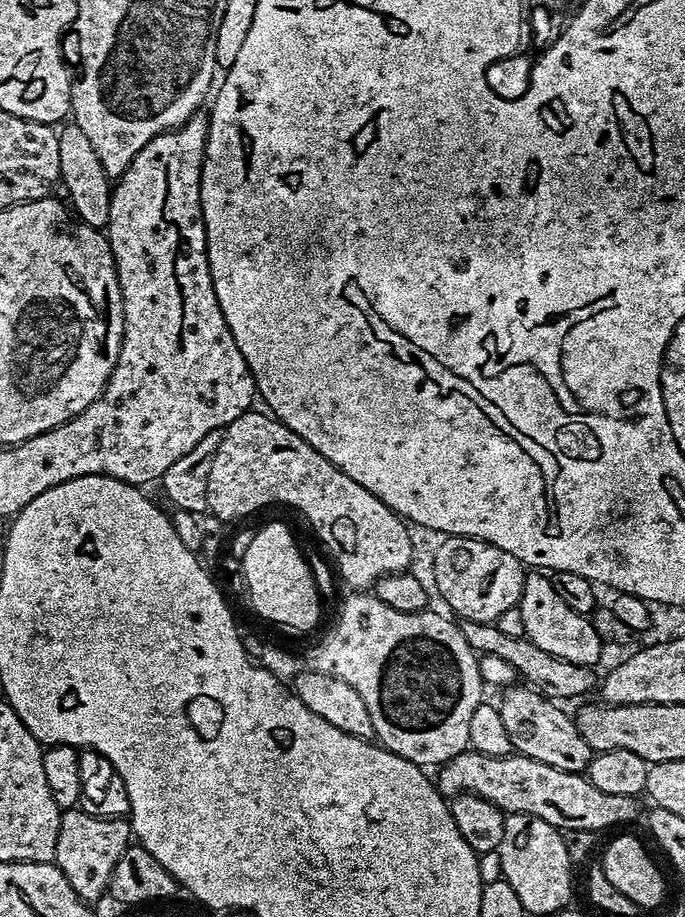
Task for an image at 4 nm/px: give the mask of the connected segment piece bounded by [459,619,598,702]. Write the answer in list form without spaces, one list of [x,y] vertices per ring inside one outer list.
[[[461,619],[459,626],[466,642],[470,642],[470,646],[477,654],[503,658],[523,681],[557,702],[572,700],[575,696],[584,696],[592,687],[592,691],[597,687],[598,676],[596,680],[595,674],[592,673],[595,671],[589,665],[566,662],[566,658],[554,658],[554,654],[546,654],[546,650],[538,650],[538,646],[534,646],[534,642],[530,642],[524,636],[511,637],[507,632],[497,628],[496,624],[476,623],[466,619]]]

